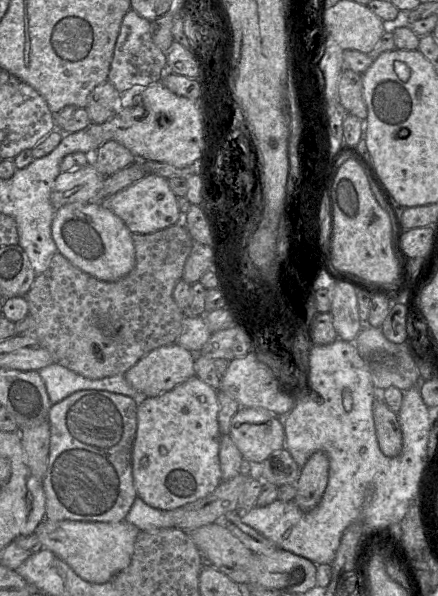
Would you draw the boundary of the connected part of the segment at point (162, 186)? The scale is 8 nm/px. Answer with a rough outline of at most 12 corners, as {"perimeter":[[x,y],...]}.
{"perimeter":[[147,174],[103,203],[132,233],[181,222],[168,178]]}

